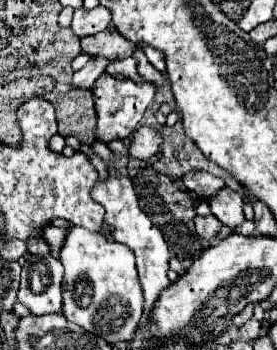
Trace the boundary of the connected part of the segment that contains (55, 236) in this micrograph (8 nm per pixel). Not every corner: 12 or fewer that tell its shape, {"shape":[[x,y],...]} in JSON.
{"shape":[[51,224],[44,240],[52,254],[58,254],[66,231]]}

